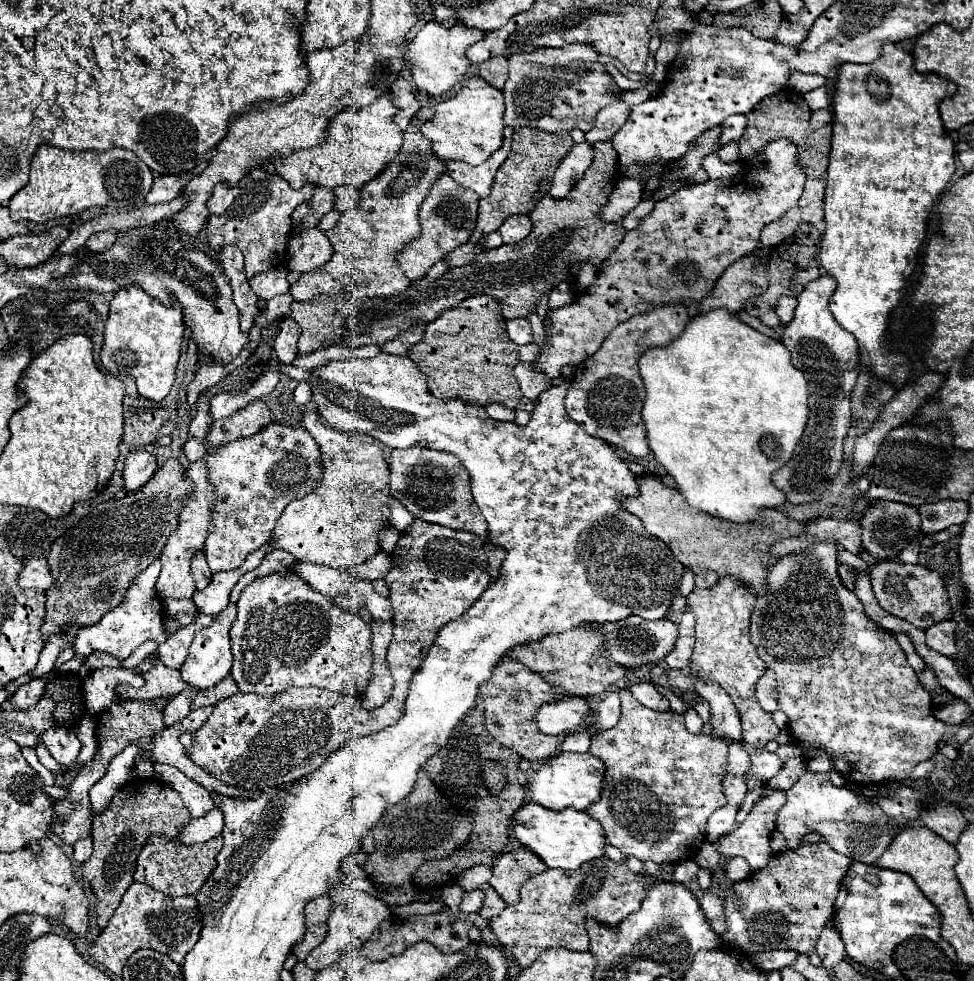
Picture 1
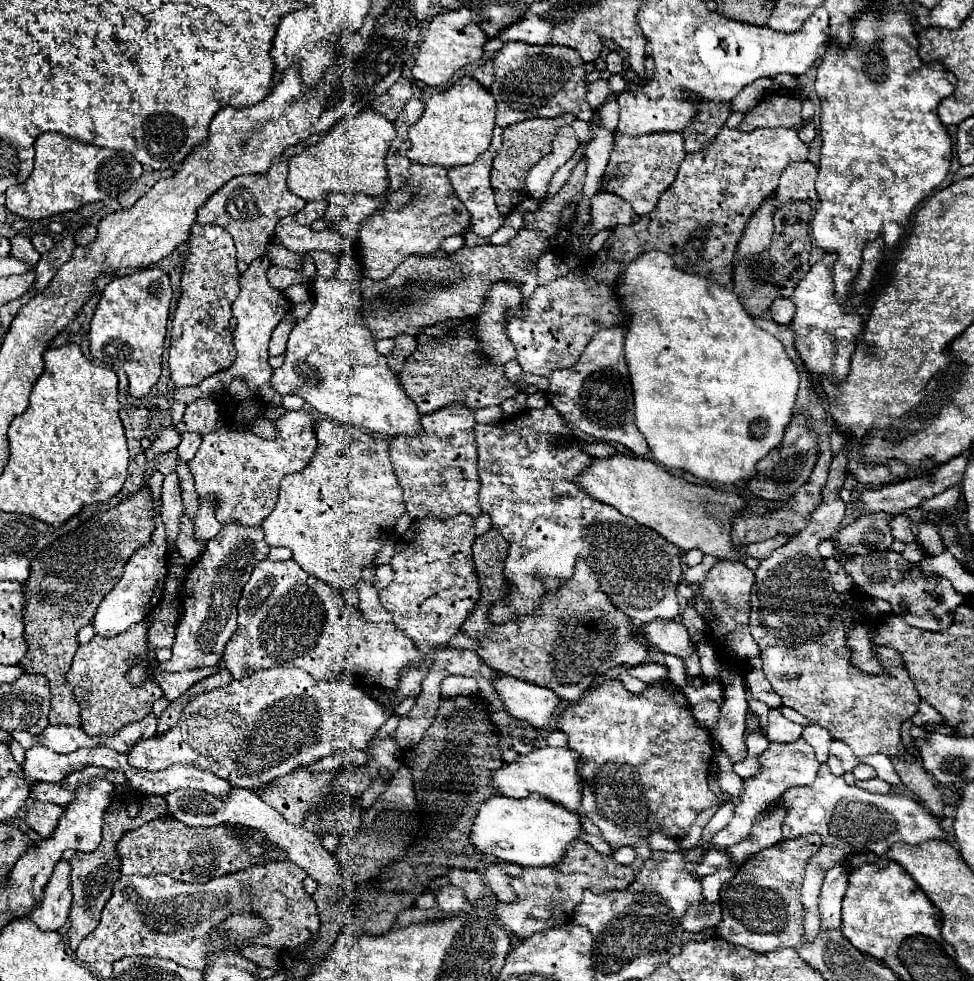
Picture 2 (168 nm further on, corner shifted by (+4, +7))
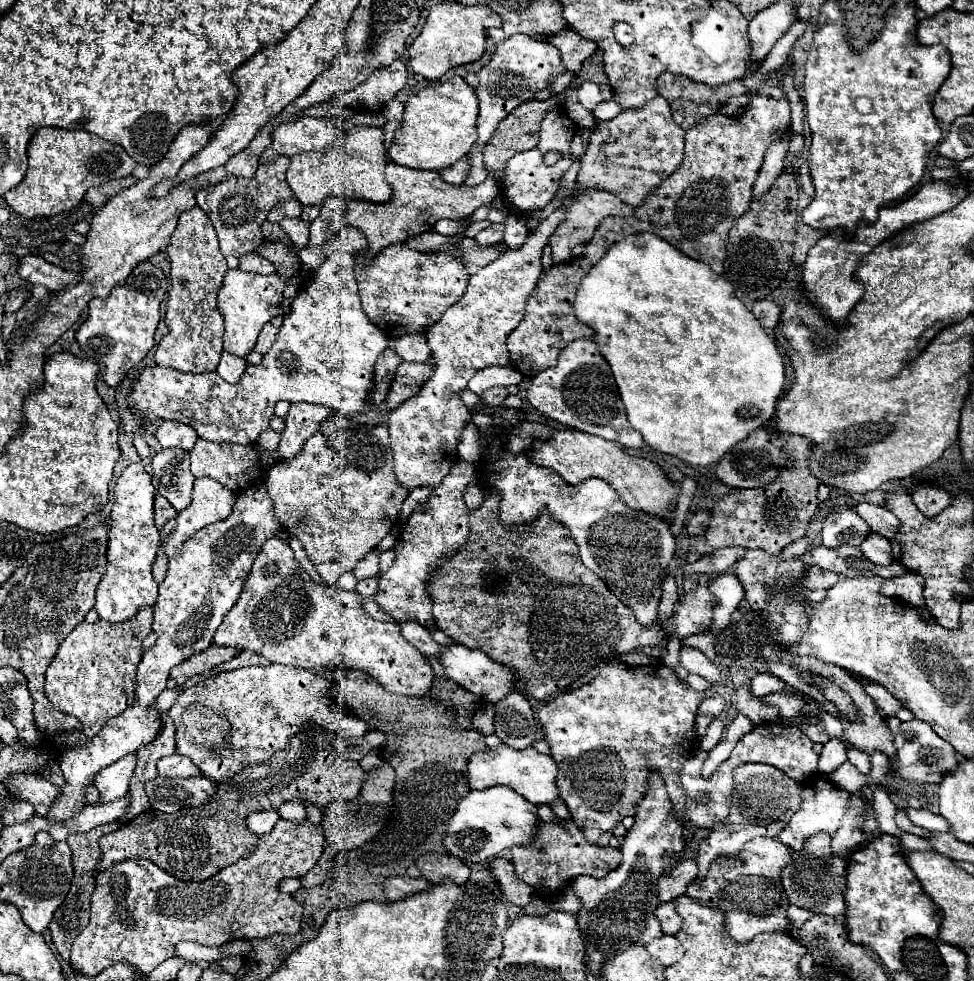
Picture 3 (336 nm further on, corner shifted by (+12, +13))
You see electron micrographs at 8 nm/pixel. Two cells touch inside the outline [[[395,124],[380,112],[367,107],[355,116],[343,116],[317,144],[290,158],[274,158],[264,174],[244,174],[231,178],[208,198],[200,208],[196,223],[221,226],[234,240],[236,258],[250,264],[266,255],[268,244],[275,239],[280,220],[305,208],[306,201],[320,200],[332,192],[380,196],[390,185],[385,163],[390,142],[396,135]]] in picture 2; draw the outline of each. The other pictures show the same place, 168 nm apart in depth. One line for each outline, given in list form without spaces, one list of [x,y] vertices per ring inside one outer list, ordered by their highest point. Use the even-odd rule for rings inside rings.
[[[367,107],[355,116],[343,116],[317,144],[288,158],[290,191],[307,201],[325,199],[336,191],[380,196],[390,185],[385,160],[396,132],[395,124],[373,108]]]
[[[283,156],[274,158],[264,174],[234,176],[208,198],[198,211],[196,223],[200,226],[221,226],[228,231],[234,240],[237,260],[245,264],[267,256],[266,248],[276,238],[275,229],[280,220],[305,208],[307,201],[290,191],[288,177],[289,159]]]

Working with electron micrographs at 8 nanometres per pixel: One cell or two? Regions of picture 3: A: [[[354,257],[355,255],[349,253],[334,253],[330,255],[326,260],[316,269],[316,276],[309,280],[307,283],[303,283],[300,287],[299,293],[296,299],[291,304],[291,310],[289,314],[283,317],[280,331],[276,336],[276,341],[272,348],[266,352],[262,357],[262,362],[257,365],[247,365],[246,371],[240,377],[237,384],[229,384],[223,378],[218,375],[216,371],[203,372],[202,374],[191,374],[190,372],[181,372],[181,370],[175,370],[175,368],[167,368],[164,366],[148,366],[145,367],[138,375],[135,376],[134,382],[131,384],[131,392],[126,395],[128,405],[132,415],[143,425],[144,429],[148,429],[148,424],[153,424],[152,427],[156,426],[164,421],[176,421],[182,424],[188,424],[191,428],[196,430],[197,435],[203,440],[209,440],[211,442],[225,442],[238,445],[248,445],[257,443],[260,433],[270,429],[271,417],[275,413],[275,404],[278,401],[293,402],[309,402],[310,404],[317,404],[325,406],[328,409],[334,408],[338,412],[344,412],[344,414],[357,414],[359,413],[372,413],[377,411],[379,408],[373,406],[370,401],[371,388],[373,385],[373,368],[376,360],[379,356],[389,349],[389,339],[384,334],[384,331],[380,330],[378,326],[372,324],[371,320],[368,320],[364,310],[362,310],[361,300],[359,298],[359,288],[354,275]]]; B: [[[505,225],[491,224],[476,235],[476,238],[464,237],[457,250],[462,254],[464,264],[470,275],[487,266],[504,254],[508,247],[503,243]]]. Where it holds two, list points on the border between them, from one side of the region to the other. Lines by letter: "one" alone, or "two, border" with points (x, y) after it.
A: one
B: two, border (472, 239), (482, 246), (493, 245), (498, 242), (502, 243)

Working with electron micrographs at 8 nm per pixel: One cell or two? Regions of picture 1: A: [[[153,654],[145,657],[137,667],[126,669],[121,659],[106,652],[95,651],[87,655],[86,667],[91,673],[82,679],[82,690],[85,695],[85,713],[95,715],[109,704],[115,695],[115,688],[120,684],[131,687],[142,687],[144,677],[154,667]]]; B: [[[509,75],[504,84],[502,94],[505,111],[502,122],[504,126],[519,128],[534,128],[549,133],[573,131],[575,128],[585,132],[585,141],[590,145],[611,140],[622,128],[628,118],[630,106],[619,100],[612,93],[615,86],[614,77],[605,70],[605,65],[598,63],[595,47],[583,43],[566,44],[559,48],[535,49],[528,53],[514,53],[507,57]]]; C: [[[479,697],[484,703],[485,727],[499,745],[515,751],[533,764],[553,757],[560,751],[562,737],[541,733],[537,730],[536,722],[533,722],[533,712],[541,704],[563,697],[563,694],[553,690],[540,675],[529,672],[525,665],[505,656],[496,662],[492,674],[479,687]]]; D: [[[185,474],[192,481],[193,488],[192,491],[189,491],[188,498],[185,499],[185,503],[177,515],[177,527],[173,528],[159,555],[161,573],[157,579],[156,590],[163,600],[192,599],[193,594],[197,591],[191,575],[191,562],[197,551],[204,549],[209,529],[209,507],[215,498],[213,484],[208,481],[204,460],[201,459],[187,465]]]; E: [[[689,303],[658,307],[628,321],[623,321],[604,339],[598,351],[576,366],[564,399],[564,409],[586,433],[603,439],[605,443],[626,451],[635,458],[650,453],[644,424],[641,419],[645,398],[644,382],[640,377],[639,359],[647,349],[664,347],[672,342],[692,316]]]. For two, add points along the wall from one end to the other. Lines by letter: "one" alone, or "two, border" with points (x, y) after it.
A: two, border (120, 666), (102, 667), (90, 672)
B: two, border (618, 100), (615, 99), (606, 104), (595, 115), (591, 127), (585, 132)
C: one
D: one
E: one

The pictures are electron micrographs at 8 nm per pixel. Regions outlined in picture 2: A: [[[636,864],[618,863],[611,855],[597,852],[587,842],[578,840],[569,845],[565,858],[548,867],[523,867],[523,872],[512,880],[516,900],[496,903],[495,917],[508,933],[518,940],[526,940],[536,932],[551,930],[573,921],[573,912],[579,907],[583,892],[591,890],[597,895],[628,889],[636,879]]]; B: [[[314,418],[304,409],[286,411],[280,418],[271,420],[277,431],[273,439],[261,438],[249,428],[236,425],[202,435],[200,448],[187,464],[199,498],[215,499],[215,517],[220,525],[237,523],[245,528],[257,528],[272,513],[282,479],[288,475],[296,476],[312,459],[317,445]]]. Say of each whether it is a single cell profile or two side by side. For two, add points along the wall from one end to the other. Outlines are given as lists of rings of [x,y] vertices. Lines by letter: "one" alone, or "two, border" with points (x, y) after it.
A: one
B: one

